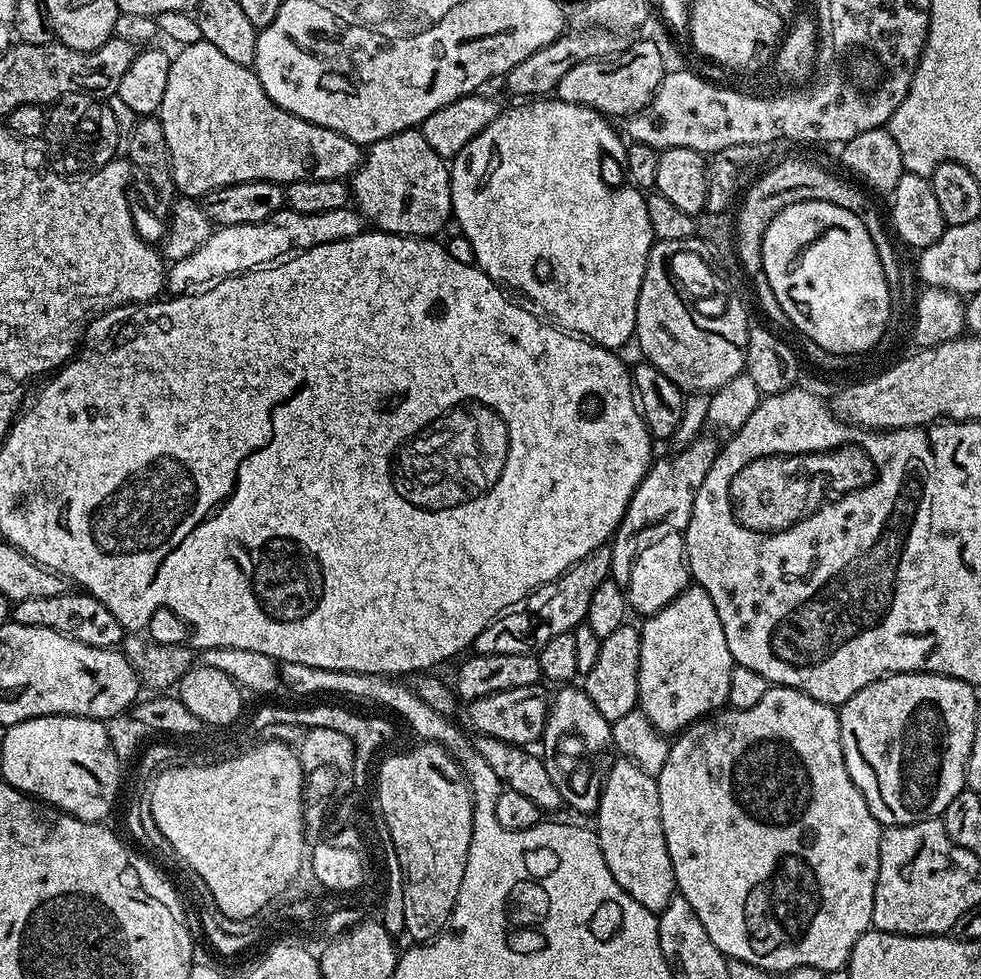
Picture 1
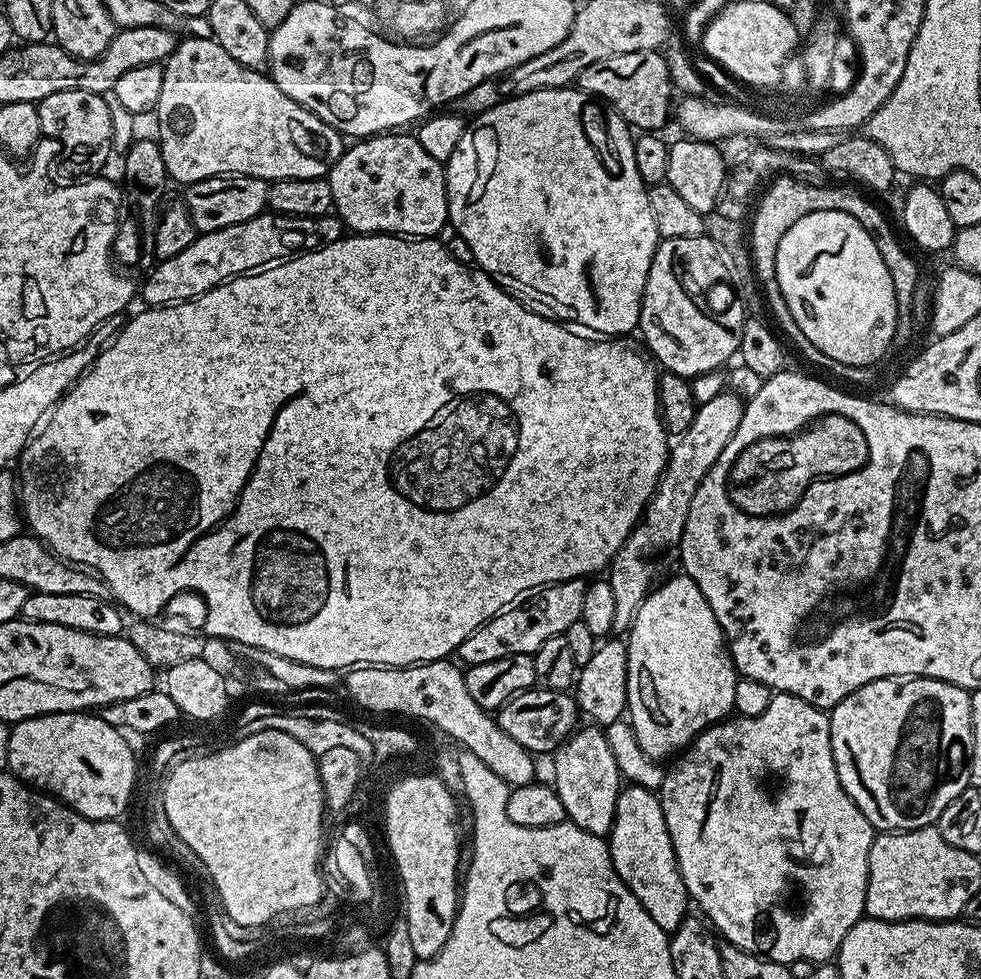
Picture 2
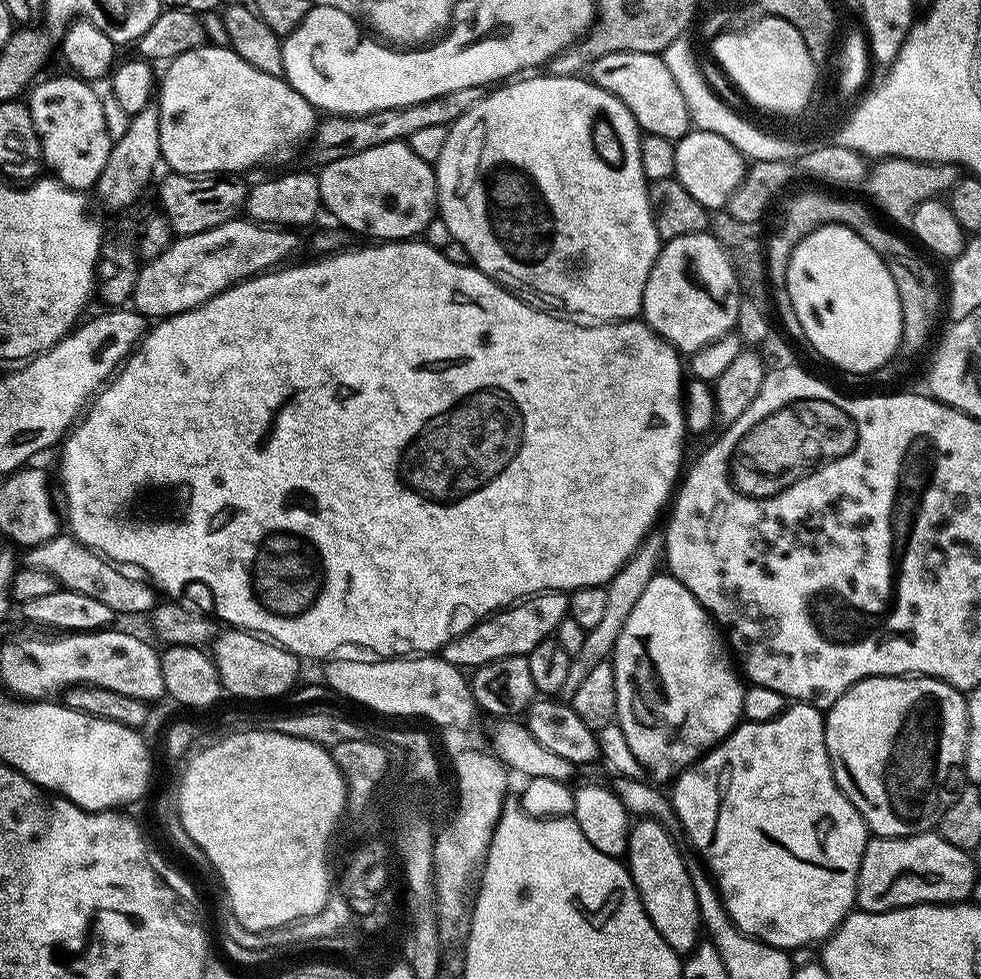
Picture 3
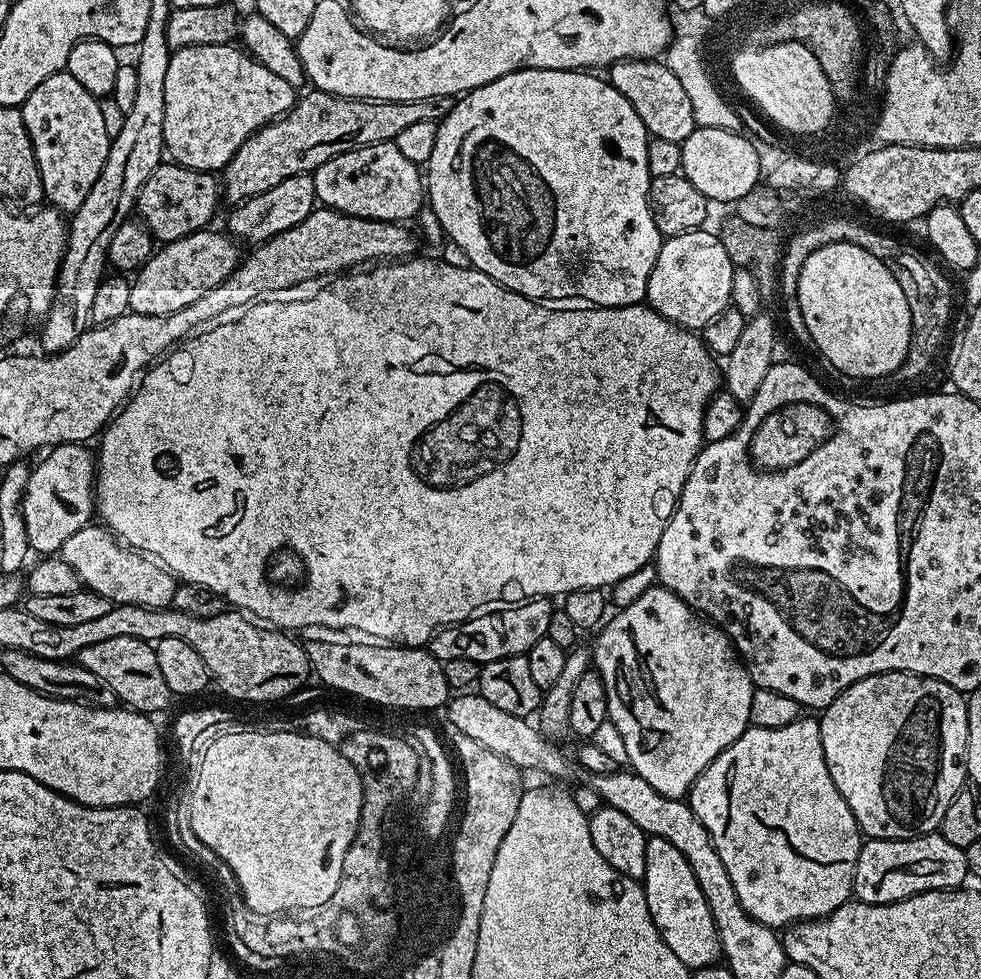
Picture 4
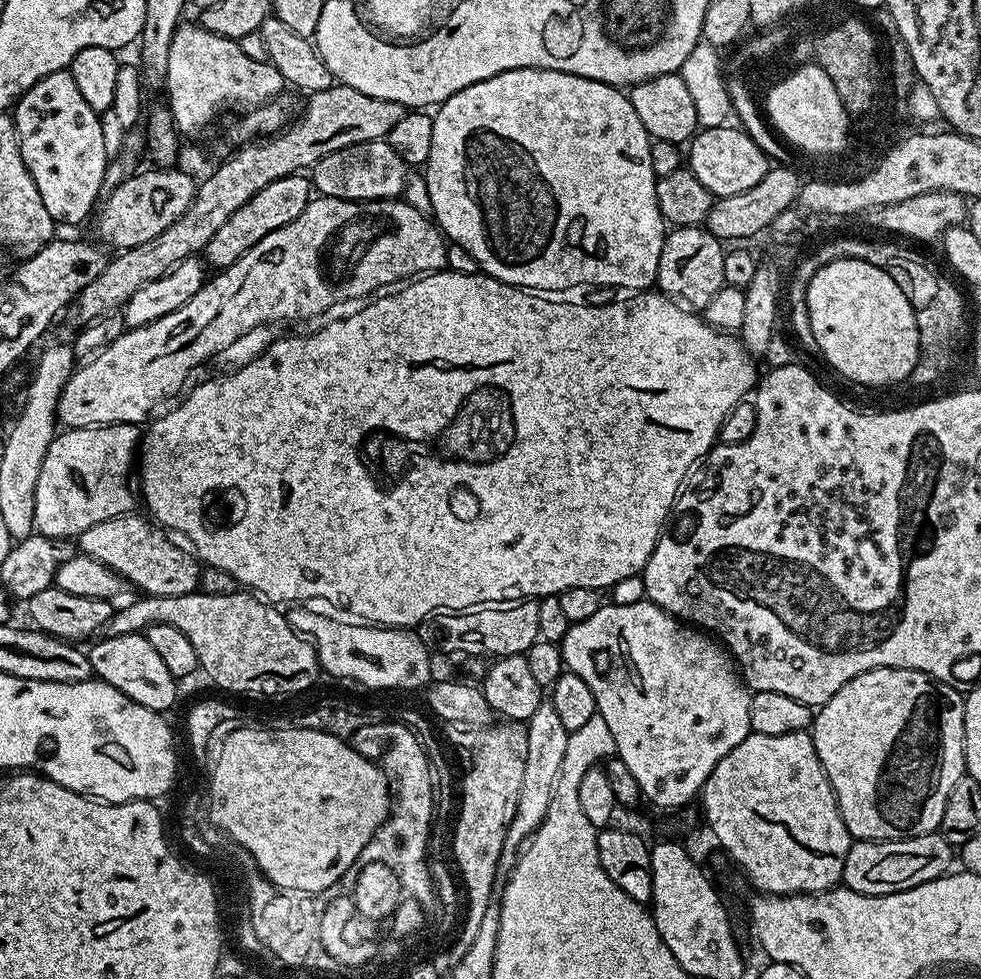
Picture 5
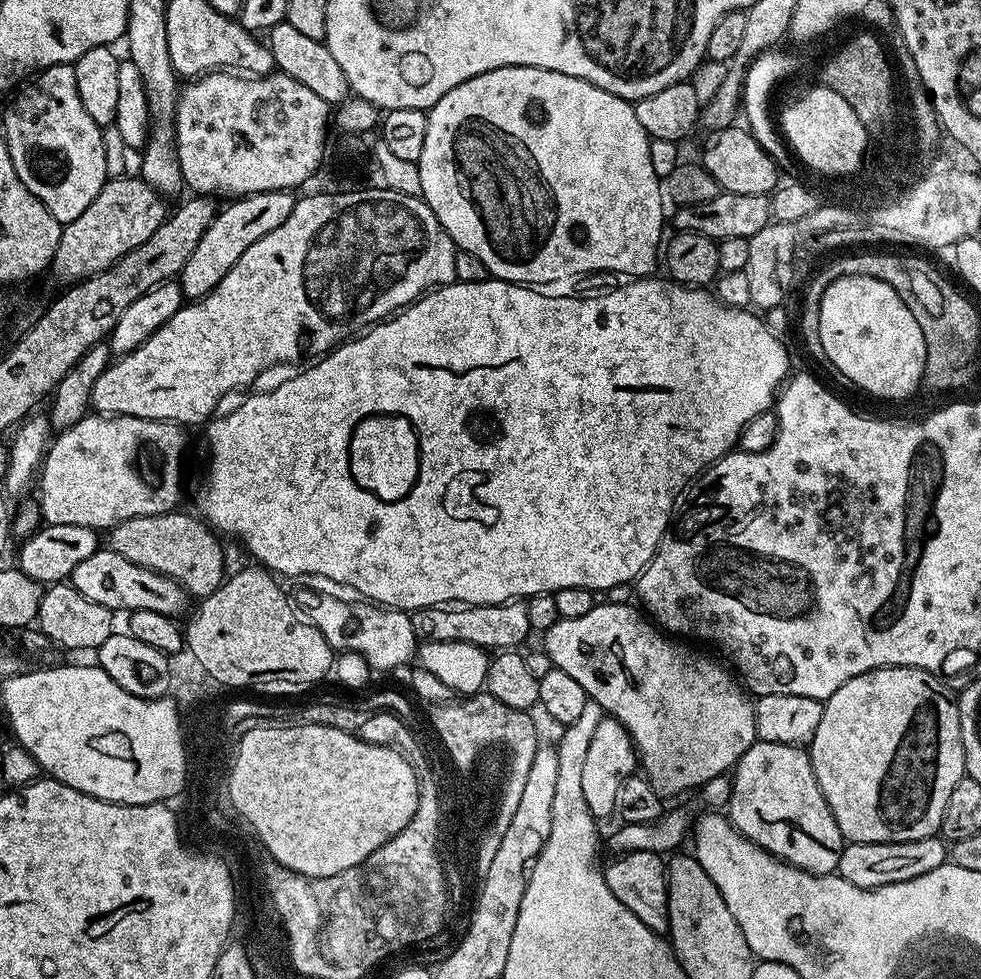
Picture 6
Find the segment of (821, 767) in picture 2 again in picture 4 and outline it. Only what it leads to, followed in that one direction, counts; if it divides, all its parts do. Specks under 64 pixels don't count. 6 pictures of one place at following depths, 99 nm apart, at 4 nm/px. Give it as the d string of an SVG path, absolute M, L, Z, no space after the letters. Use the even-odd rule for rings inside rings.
M801 718L790 722L790 726L778 726L778 730L750 726L730 747L722 750L718 758L714 758L714 762L706 766L706 770L702 770L702 774L693 782L692 791L688 793L686 799L694 810L698 822L706 826L714 842L714 850L718 850L718 858L722 858L722 866L726 866L726 874L730 874L730 882L734 882L738 902L742 904L742 910L750 918L762 922L768 928L783 930L793 924L799 924L802 920L816 920L820 916L829 916L834 910L838 910L838 906L847 904L853 899L852 883L860 853L862 833L850 806L846 806L846 798L842 798L838 786L834 786L834 778L830 778L830 770L826 766L826 758L822 750L819 719Z

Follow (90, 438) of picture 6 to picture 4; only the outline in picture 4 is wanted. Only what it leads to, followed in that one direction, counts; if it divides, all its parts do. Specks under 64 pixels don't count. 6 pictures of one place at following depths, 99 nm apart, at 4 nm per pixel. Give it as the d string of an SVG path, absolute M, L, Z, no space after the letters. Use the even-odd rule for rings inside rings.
M58 444L45 456L48 457L40 465L31 469L22 511L31 551L56 554L70 534L93 523L96 512L96 461L93 449L91 452L84 444Z

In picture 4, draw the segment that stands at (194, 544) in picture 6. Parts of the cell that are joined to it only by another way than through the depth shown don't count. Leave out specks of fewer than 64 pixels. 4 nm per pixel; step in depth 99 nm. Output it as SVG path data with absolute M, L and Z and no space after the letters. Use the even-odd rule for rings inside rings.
M93 522L70 534L70 538L62 542L58 555L66 562L66 566L70 566L78 574L87 591L96 592L113 604L147 608L173 607L178 585L176 577L151 556L146 556L143 552L129 548L127 544L117 540L115 534L108 531L103 523Z

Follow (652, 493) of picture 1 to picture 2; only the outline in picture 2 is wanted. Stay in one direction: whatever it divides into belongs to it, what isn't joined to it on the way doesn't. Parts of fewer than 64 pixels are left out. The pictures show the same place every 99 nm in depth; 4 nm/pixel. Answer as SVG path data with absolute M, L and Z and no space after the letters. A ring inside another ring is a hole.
M725 390L718 398L710 398L710 402L699 405L694 414L694 422L686 426L681 436L671 441L668 449L668 461L660 481L656 483L654 494L644 507L640 520L632 527L632 533L622 542L618 554L614 554L606 578L610 582L610 590L614 593L614 624L612 632L627 633L631 628L642 602L647 598L654 586L652 579L656 576L656 559L663 552L677 547L686 530L686 518L690 514L690 502L694 502L694 494L698 494L698 486L702 486L702 478L710 474L710 466L718 462L718 454L726 450L726 442L734 438L734 430L738 430L738 422L742 422L745 401L735 392Z

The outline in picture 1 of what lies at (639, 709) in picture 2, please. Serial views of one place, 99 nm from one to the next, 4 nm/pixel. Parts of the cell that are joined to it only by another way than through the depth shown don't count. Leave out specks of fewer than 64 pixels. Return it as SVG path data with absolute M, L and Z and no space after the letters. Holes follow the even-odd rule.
M689 586L643 622L638 666L639 711L644 712L660 732L679 734L700 717L723 709L728 704L734 661L730 646L726 646L726 634L722 634L722 622L718 622L718 610L714 610L714 602L710 602L710 594L699 586Z

